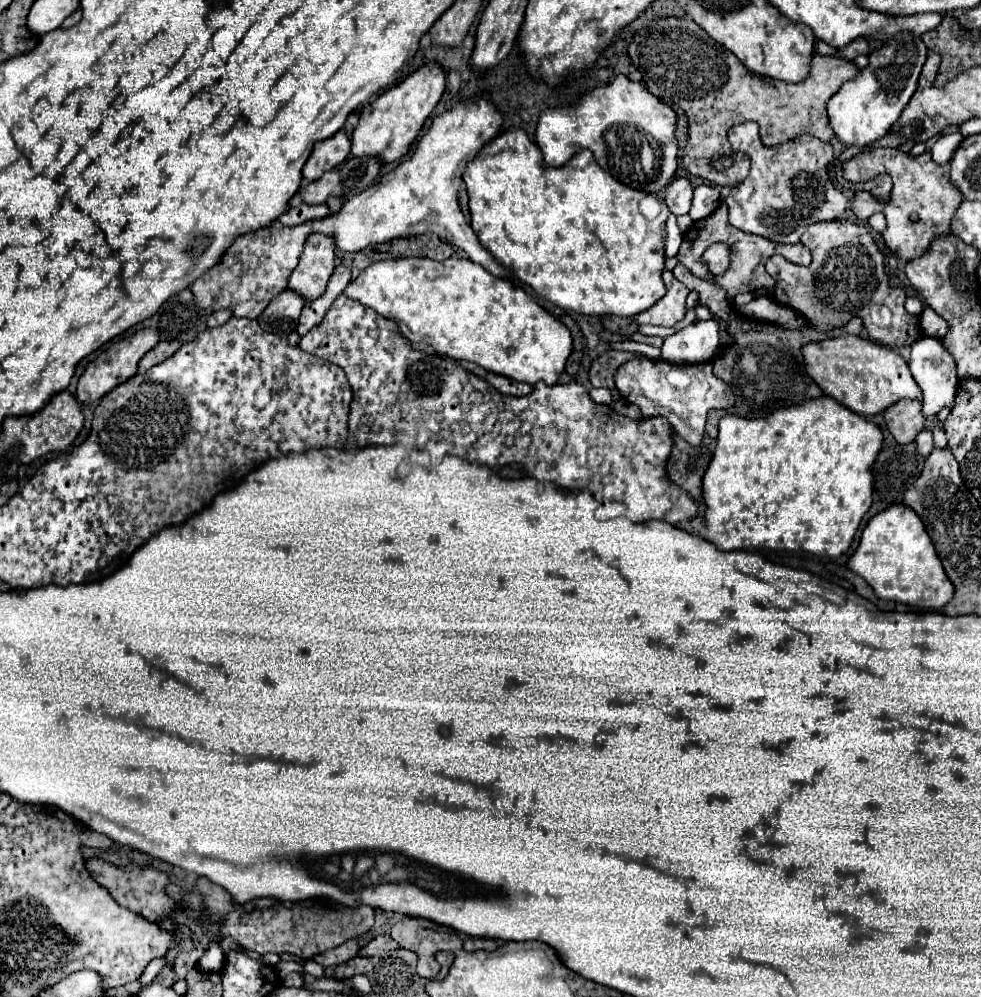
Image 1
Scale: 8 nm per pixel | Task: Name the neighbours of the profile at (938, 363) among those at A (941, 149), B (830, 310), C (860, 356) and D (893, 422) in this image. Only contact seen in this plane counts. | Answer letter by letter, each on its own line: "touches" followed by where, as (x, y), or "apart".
A: apart
B: touches (917, 339)
C: touches (915, 380)
D: touches (921, 410)

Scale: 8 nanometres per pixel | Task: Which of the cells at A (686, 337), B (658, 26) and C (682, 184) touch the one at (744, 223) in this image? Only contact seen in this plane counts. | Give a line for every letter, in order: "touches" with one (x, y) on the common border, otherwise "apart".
A: apart
B: touches (763, 144)
C: apart

